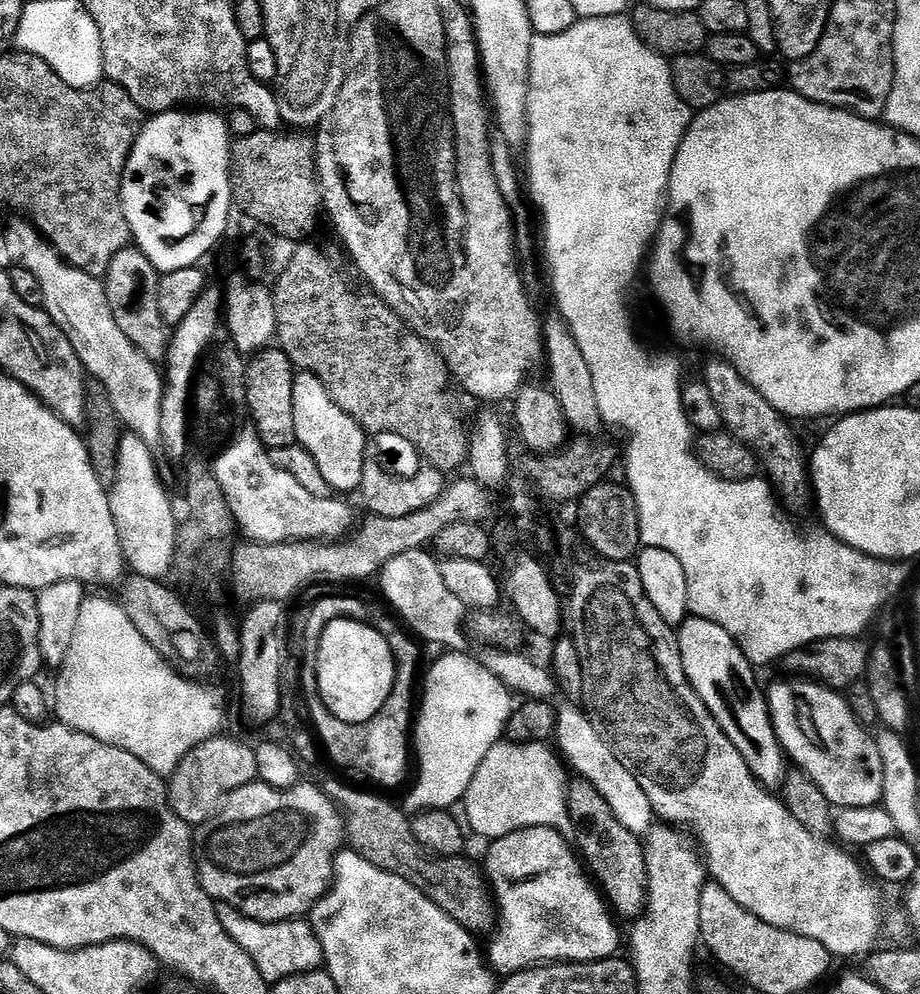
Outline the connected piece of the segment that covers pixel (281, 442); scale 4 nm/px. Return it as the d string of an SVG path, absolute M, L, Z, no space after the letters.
M269 346L257 352L247 361L246 374L246 412L252 415L251 427L256 429L264 447L271 450L282 446L294 446L294 382L297 369L279 346Z

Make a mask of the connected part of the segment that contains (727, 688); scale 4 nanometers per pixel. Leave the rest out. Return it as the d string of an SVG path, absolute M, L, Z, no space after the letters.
M689 615L679 625L678 635L682 666L698 698L702 698L726 738L734 742L738 754L742 754L754 778L765 786L771 785L772 760L783 761L785 755L772 725L772 715L768 713L768 697L762 684L760 688L760 680L756 677L757 669L748 661L746 654L742 654L738 642L734 642L730 634L726 634L722 626L706 622L706 618Z

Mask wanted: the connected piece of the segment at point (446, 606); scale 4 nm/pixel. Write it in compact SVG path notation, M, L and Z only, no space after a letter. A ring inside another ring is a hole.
M410 550L386 562L386 566L378 573L380 588L384 591L385 598L392 603L393 610L391 611L421 641L429 640L432 644L441 644L444 650L467 649L464 648L469 640L466 635L465 606L461 600L454 598L450 586L446 586L437 557L432 557L430 553L431 551L428 550ZM464 632L466 637L464 637Z

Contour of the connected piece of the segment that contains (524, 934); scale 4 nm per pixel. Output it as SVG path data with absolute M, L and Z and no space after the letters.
M553 828L520 829L491 841L487 847L482 872L498 909L498 927L491 933L493 936L488 944L488 952L486 948L486 960L493 973L507 978L515 972L549 962L589 964L592 960L613 959L619 953L616 951L620 948L620 932L612 921L613 913L597 885L590 879L573 845L558 831Z

